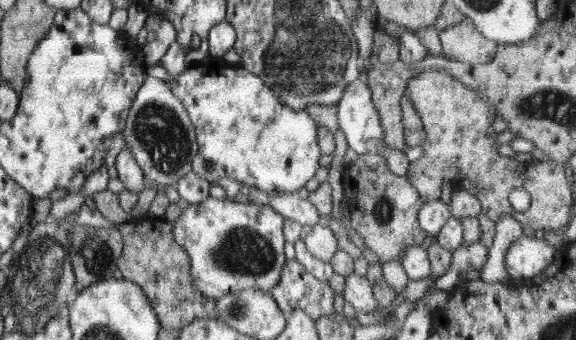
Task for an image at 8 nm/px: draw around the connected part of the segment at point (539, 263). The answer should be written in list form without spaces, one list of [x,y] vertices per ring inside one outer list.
[[[534,236],[516,239],[506,251],[505,267],[509,279],[527,279],[540,273],[555,260],[558,247]]]

